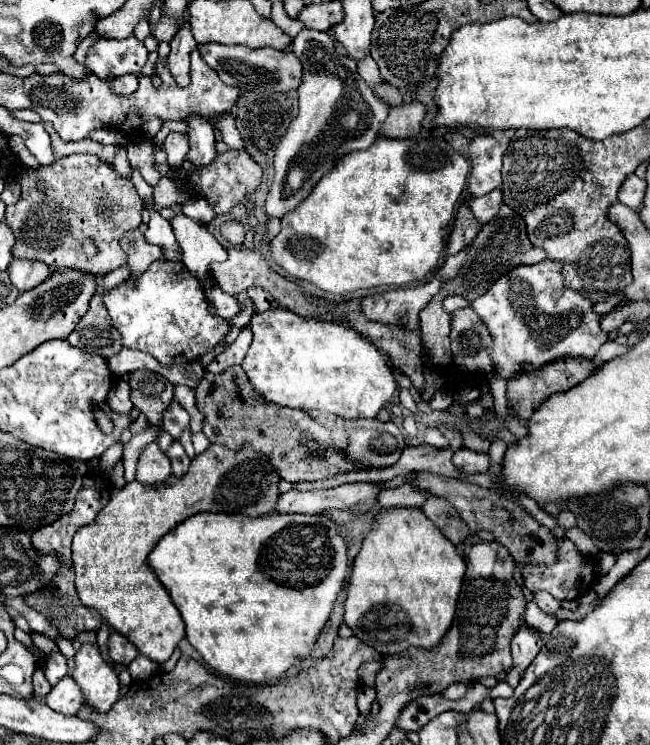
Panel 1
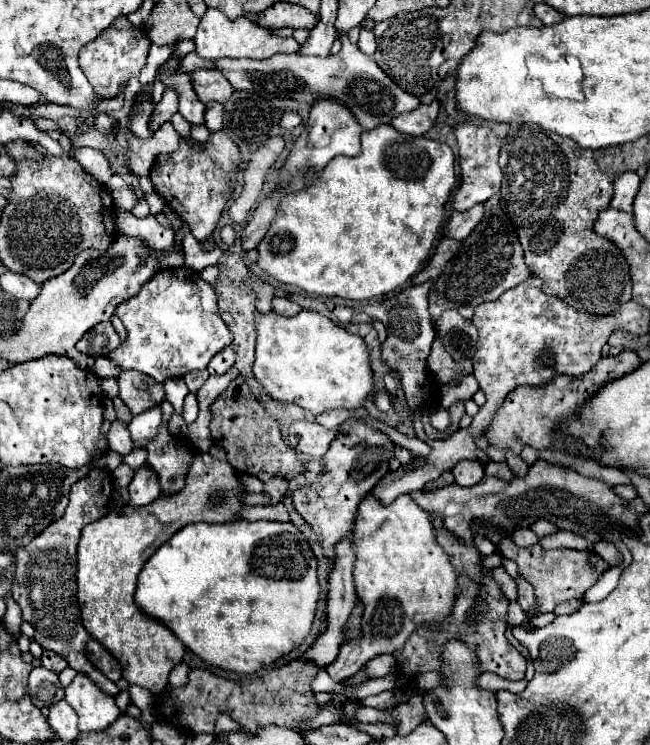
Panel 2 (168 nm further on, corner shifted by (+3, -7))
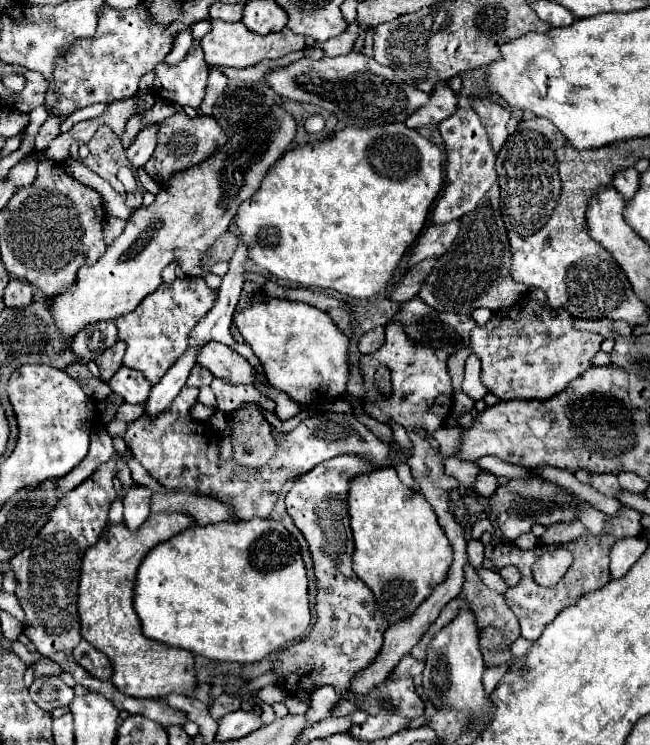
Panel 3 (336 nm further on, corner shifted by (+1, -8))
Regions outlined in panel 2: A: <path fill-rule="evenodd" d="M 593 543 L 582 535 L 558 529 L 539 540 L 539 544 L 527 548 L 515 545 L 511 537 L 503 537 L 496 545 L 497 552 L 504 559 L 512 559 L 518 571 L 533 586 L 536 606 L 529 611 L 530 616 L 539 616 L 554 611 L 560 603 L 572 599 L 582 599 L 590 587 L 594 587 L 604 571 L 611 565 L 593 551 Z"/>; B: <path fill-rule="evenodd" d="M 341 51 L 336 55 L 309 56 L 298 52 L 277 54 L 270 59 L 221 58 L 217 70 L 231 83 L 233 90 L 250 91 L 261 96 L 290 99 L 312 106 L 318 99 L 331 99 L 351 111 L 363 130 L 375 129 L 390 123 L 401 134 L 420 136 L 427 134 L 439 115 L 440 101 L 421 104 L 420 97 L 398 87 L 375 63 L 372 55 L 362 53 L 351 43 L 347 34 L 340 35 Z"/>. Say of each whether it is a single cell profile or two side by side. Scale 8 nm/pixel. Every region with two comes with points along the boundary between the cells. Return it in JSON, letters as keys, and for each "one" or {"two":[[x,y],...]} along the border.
{"A":{"two":[[537,544],[546,549],[568,547],[578,550],[592,550]]},"B":{"two":[[422,104],[419,104],[412,110],[397,114],[390,122]]}}

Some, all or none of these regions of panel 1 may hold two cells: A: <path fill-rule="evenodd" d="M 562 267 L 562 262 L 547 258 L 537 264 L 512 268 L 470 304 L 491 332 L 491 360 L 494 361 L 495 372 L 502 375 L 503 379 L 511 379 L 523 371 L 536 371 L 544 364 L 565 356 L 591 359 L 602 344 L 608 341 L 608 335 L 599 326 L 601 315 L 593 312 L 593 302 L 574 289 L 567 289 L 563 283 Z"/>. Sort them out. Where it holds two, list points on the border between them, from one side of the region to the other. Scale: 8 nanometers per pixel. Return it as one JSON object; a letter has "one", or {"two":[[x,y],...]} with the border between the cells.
{"A":"one"}

